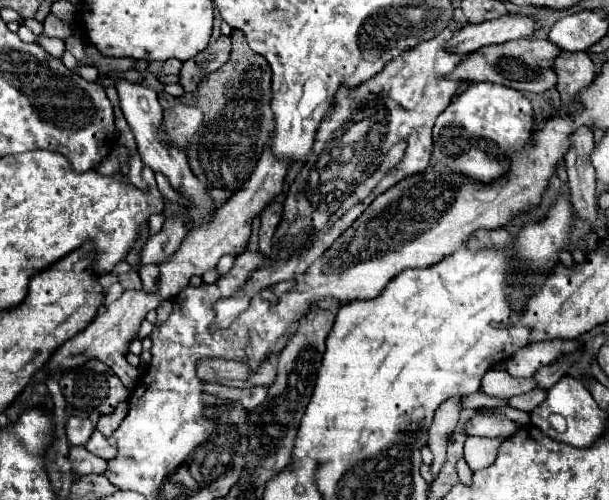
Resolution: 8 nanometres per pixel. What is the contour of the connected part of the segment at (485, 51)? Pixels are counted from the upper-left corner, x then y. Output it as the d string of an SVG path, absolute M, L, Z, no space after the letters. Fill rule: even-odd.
M516 39L500 45L486 45L472 55L468 55L456 69L448 75L450 79L460 81L490 81L500 83L504 87L516 91L530 91L530 93L544 93L558 83L558 75L554 71L554 61L560 55L560 47L552 45L548 39Z

